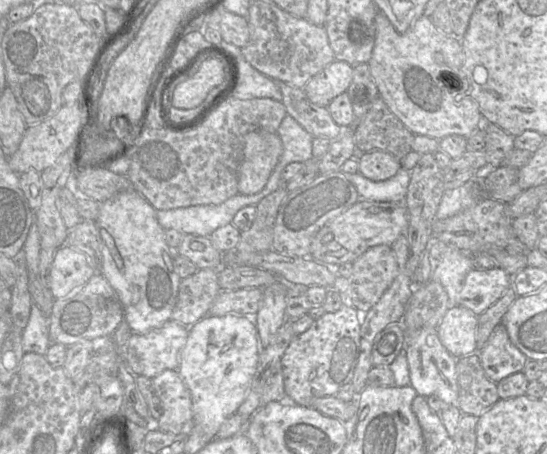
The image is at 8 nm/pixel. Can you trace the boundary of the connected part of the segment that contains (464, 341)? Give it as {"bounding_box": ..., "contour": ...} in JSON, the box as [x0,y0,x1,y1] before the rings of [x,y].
{"bounding_box":[436,305,478,358],"contour":[[[457,305],[447,311],[436,328],[441,343],[455,358],[477,352],[478,318],[470,309]]]}

